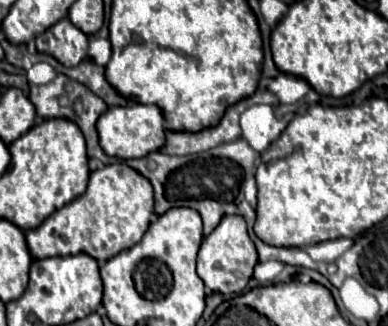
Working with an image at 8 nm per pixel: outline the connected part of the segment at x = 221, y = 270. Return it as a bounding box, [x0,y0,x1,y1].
[198,215,258,295]

